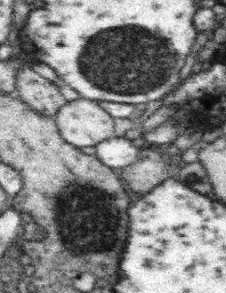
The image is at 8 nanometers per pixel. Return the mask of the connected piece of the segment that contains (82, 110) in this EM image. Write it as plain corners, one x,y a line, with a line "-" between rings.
82,97
67,101
52,118
56,119
62,138
79,149
108,140
116,130
113,116
97,101

